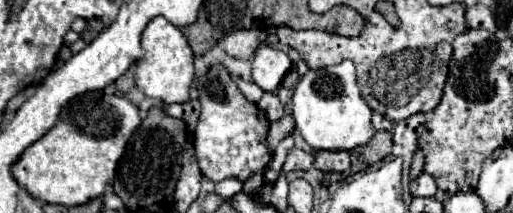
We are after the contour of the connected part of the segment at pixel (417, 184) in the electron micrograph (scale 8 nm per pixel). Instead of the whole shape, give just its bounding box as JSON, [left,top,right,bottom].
[411,174,437,196]

